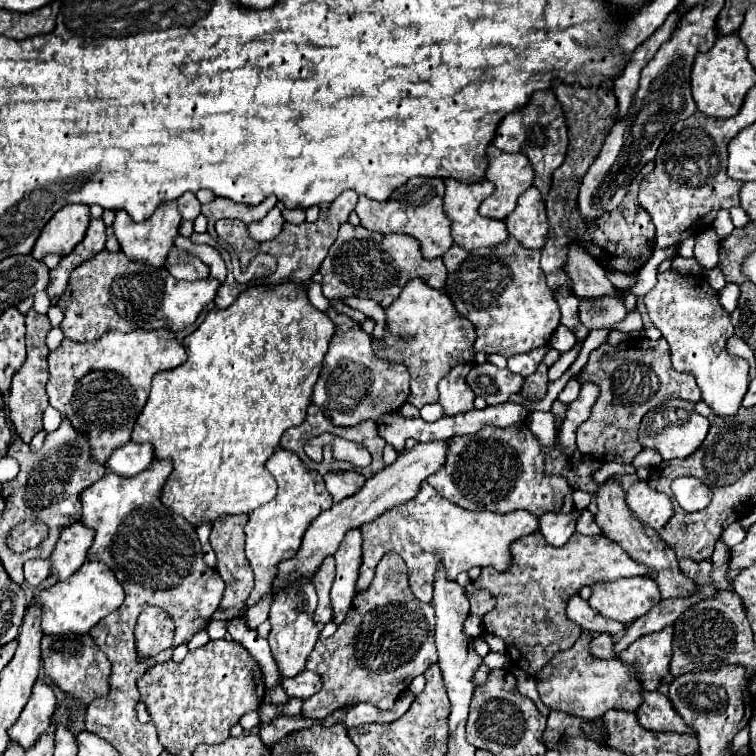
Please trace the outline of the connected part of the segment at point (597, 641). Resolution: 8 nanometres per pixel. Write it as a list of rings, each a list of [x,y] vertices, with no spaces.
[[[598,634],[598,636],[594,636],[594,638],[592,638],[592,644],[590,644],[590,652],[592,652],[596,658],[602,658],[602,660],[616,658],[612,636],[610,636],[610,634]]]

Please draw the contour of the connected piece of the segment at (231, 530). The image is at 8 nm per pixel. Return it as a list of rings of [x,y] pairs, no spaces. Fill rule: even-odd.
[[[220,516],[214,522],[212,534],[210,534],[210,546],[216,554],[216,570],[220,572],[222,580],[226,582],[224,596],[220,600],[218,610],[214,612],[214,620],[232,620],[236,614],[244,614],[244,604],[252,592],[252,568],[244,552],[244,526],[248,522],[248,516]]]

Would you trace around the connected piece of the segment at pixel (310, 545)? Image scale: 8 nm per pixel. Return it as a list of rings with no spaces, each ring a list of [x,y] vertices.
[[[434,440],[434,442],[428,442],[428,444],[416,444],[414,448],[404,450],[392,466],[386,466],[376,476],[368,478],[366,484],[364,484],[364,488],[360,492],[356,492],[356,496],[350,496],[348,500],[342,500],[342,502],[334,504],[330,510],[322,512],[310,524],[310,528],[306,530],[298,554],[294,558],[284,560],[284,562],[278,564],[278,572],[276,572],[276,578],[272,582],[272,590],[268,594],[264,594],[264,598],[260,598],[260,604],[256,604],[256,606],[252,606],[252,608],[246,610],[244,618],[246,618],[248,628],[256,630],[268,618],[270,604],[272,604],[272,592],[276,588],[288,588],[290,584],[294,584],[300,578],[314,576],[316,570],[320,568],[322,560],[326,556],[330,556],[330,554],[336,554],[336,550],[338,550],[338,546],[340,546],[340,542],[342,542],[342,538],[346,536],[348,530],[360,528],[362,524],[372,522],[376,516],[380,516],[388,508],[412,500],[418,494],[420,484],[428,476],[432,476],[434,472],[438,472],[440,466],[446,462],[446,452],[448,452],[448,440]]]

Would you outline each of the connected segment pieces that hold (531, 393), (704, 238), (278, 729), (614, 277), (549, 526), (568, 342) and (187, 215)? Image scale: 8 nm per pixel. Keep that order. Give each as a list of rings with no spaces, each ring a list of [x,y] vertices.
[[[540,364],[540,368],[526,378],[524,382],[524,388],[520,394],[536,400],[536,398],[542,398],[546,394],[546,386],[548,386],[548,366],[546,364]]]
[[[706,230],[700,236],[696,236],[694,258],[698,260],[702,272],[708,272],[712,266],[718,264],[718,248],[720,248],[720,240],[718,240],[716,232]]]
[[[278,716],[274,718],[272,722],[264,724],[260,722],[258,728],[260,728],[260,734],[262,734],[262,742],[272,748],[280,738],[284,738],[286,734],[290,732],[300,732],[300,730],[308,730],[314,726],[314,720],[308,720],[304,716],[300,718],[288,718],[288,716]]]
[[[606,272],[606,274],[608,274],[608,278],[612,280],[612,284],[616,284],[616,286],[622,288],[622,290],[630,288],[630,286],[636,282],[636,276],[620,276],[620,272]]]
[[[572,510],[568,514],[544,514],[540,516],[540,532],[552,546],[562,546],[576,532],[576,520],[580,512]]]
[[[560,326],[560,328],[552,334],[552,338],[550,338],[550,346],[556,348],[556,350],[560,350],[560,352],[570,350],[574,344],[576,344],[576,336],[574,336],[566,326]]]
[[[186,192],[184,196],[178,198],[178,210],[184,220],[194,220],[200,214],[200,202],[192,192]]]

